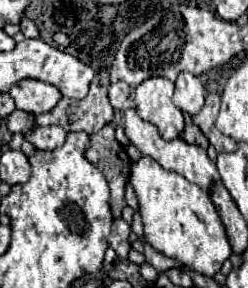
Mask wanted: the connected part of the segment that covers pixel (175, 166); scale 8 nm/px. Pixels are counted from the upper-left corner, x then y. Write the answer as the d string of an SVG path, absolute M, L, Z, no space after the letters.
M131 108L131 110L125 110L125 114L123 114L123 128L125 128L125 136L129 138L129 142L131 142L143 156L149 156L149 158L153 158L155 162L159 162L165 170L171 170L171 172L177 172L177 174L185 176L189 182L201 186L203 190L209 190L209 186L211 186L215 180L219 180L217 166L215 166L215 162L211 162L211 160L207 158L207 152L205 152L203 148L193 146L193 144L187 144L183 138L175 138L175 140L169 140L169 142L163 140L161 134L159 134L159 130L157 130L153 124L141 120L139 114L137 114L133 108Z

